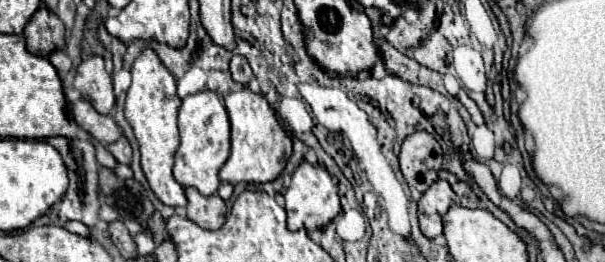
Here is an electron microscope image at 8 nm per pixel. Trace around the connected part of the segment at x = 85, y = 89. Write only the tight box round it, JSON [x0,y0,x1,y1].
[74,54,116,114]

